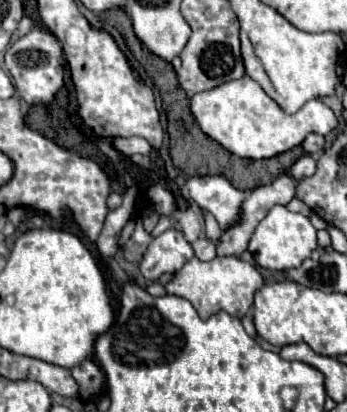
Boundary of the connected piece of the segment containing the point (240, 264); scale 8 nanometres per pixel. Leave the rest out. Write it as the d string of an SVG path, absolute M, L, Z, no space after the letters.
M216 256L210 262L202 262L198 258L188 260L174 276L172 280L164 286L166 294L186 298L192 302L196 312L200 314L202 320L208 320L216 312L228 312L236 318L242 318L250 310L252 294L266 284L264 274L250 262L236 258L236 256Z

